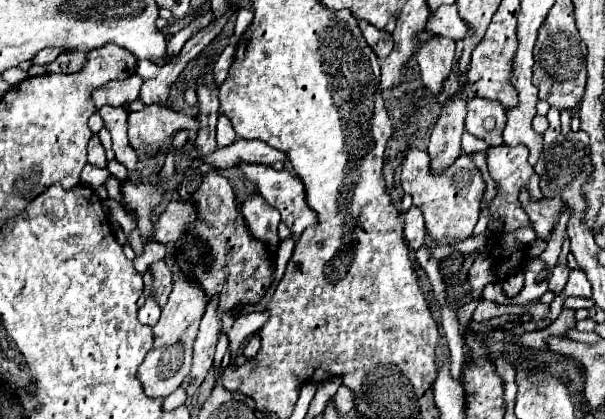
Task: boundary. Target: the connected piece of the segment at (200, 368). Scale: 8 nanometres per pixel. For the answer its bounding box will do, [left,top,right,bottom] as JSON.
[182,298,220,398]

